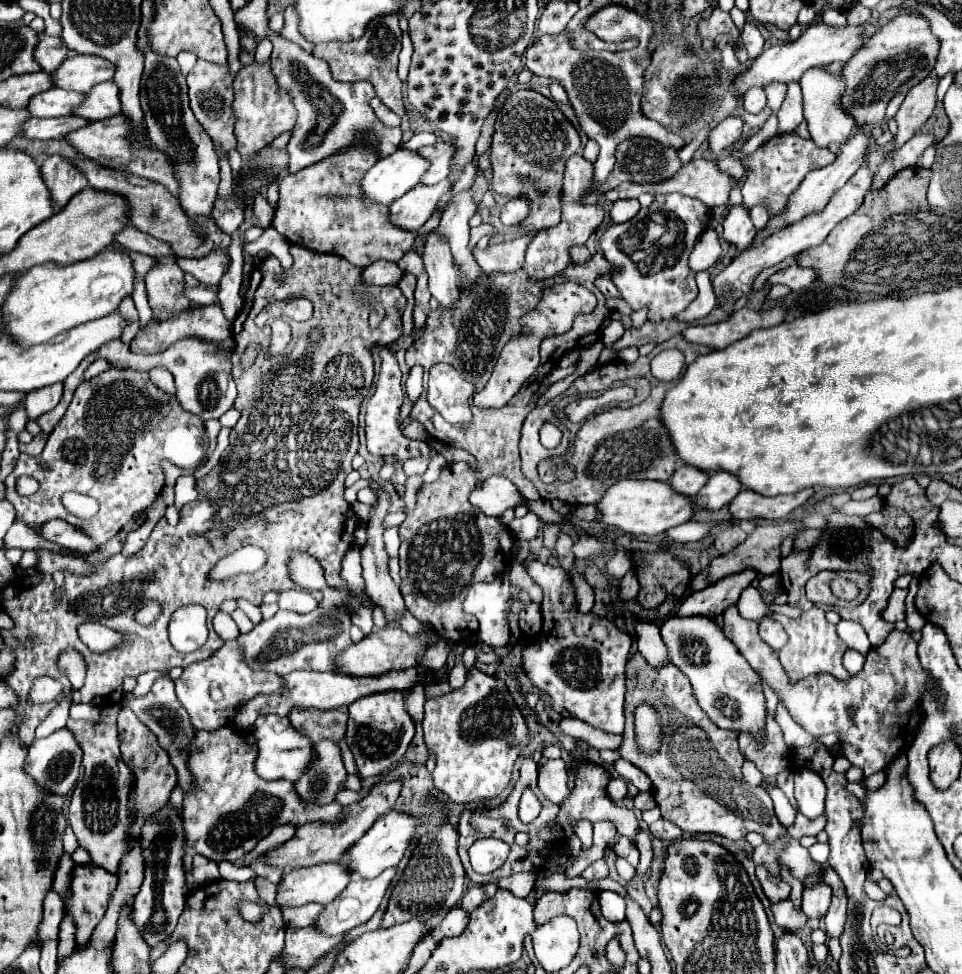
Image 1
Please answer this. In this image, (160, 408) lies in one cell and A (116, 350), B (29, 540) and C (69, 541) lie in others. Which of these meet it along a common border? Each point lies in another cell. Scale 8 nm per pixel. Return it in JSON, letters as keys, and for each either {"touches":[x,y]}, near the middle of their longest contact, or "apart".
{"A":{"touches":[187,410]},"B":{"touches":[25,523]},"C":{"touches":[70,524]}}

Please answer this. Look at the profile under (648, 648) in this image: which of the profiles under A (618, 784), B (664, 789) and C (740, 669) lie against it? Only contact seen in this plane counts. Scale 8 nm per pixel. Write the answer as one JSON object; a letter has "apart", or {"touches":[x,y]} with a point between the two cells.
{"A":"apart","B":{"touches":[649,662]},"C":{"touches":[664,642]}}

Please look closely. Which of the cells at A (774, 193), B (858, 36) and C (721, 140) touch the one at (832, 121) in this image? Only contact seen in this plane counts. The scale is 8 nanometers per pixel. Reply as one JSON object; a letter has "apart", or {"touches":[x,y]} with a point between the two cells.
{"A":{"touches":[817,144]},"B":{"touches":[808,69]},"C":"apart"}

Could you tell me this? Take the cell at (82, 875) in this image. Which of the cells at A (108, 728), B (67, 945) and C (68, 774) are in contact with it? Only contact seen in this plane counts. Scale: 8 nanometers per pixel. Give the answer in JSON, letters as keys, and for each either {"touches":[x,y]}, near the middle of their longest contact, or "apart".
{"A":{"touches":[104,868]},"B":{"touches":[74,926]},"C":"apart"}

